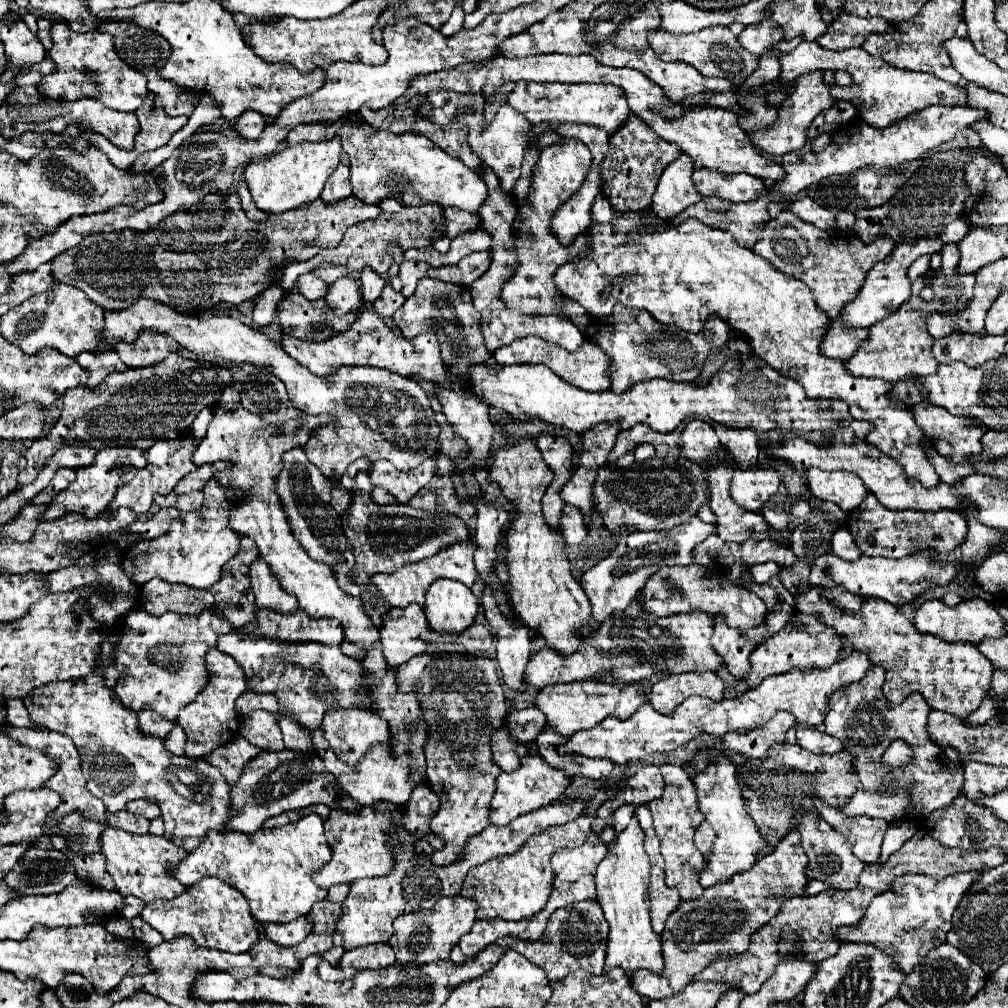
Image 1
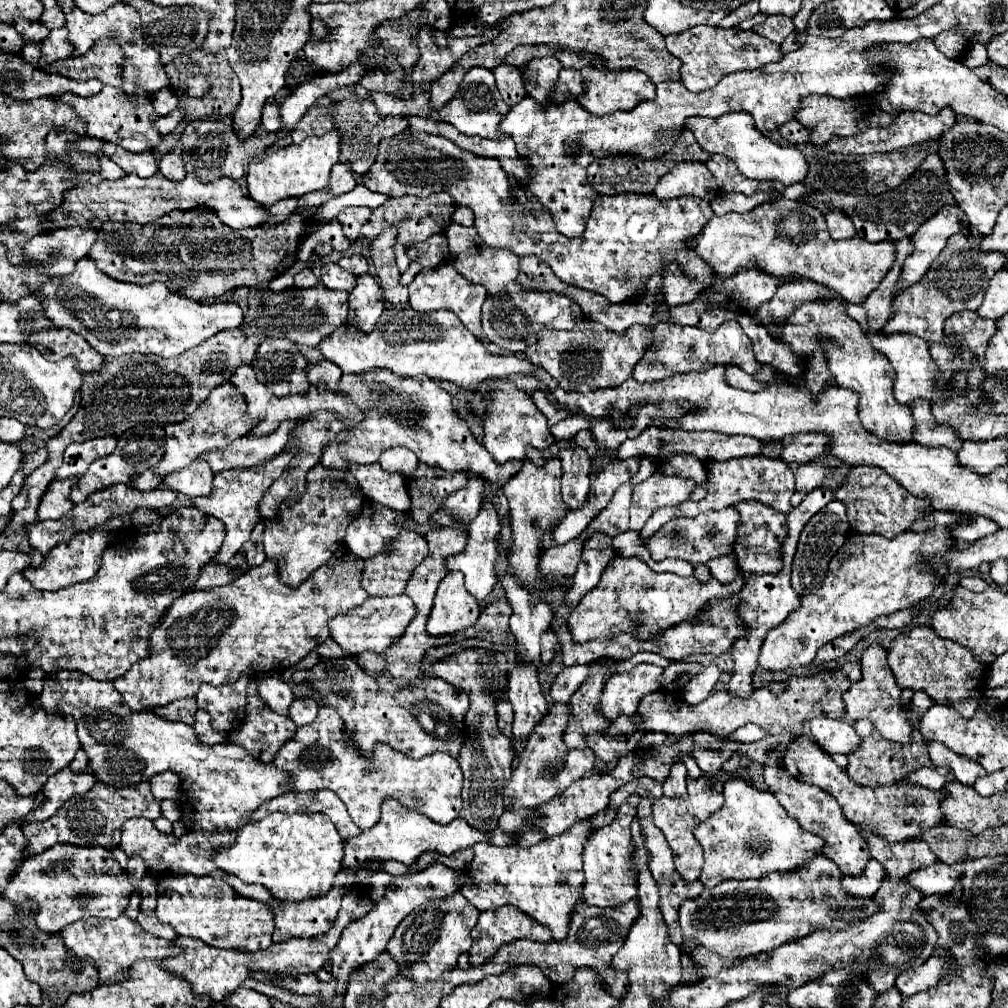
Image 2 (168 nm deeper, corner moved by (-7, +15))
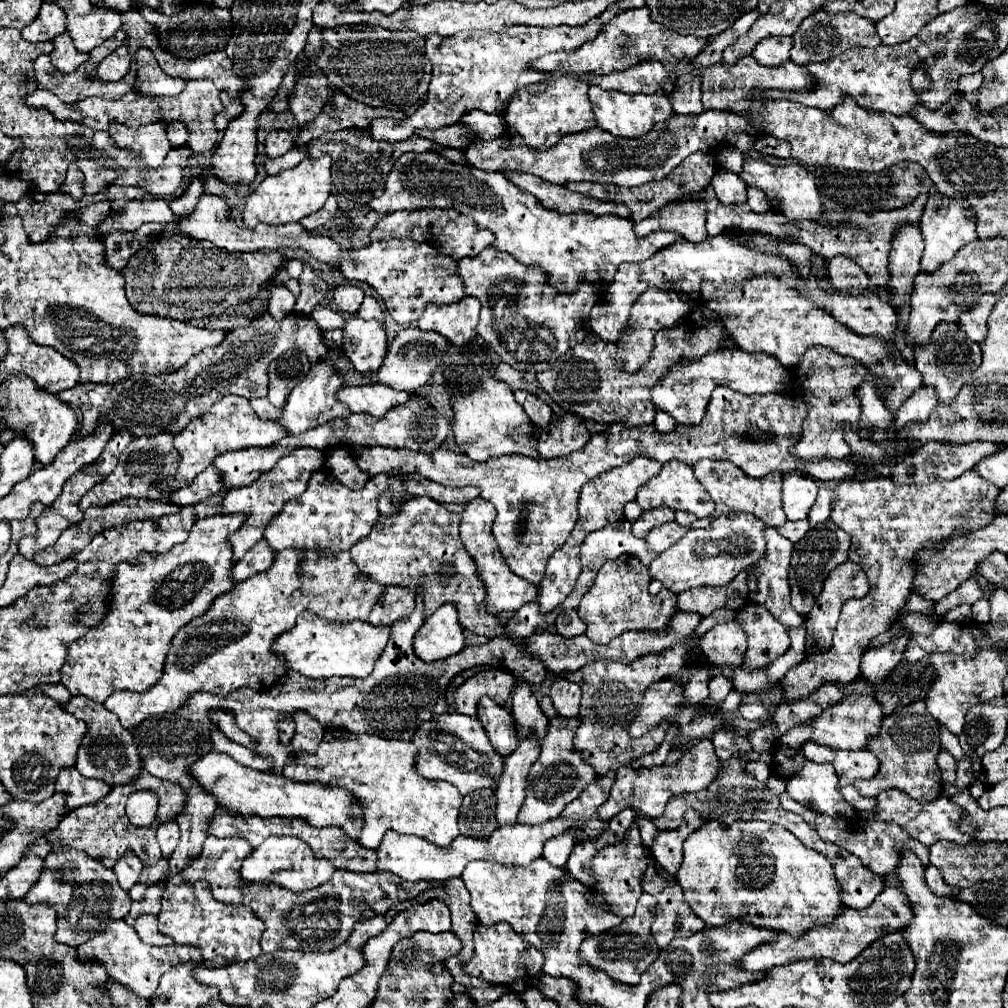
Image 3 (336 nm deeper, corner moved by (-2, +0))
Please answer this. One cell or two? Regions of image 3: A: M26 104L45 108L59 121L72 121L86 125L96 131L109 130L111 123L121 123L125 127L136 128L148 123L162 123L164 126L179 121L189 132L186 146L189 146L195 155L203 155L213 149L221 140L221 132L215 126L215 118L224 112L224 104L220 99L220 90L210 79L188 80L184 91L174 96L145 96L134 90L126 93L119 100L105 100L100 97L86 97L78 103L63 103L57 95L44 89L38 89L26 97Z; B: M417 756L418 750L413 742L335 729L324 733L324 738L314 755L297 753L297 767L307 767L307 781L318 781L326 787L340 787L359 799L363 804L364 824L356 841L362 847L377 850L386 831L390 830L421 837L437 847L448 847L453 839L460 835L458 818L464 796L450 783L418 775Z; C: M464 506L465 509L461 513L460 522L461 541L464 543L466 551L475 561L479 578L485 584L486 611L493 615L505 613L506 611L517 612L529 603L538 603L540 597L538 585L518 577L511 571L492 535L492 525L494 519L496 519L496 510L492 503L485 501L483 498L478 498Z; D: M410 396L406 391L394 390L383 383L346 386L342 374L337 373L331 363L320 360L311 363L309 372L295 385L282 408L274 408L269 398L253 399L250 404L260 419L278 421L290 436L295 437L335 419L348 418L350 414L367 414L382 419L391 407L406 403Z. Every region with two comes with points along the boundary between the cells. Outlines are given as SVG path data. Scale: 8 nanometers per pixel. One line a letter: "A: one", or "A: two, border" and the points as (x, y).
A: one
B: one
C: one
D: two, border (345, 387), (342, 387), (337, 392), (337, 397), (350, 413)

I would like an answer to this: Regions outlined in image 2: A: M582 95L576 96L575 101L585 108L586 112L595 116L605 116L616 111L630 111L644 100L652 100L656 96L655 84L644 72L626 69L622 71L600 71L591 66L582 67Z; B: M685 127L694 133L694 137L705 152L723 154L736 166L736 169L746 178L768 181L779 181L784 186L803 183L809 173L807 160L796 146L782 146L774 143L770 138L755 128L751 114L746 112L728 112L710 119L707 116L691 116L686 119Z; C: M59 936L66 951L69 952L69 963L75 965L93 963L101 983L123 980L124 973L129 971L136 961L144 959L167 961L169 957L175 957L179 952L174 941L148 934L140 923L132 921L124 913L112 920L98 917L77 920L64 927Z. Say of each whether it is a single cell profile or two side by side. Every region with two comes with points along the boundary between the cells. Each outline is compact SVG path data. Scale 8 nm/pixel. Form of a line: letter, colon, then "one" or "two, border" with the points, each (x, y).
A: one
B: one
C: one

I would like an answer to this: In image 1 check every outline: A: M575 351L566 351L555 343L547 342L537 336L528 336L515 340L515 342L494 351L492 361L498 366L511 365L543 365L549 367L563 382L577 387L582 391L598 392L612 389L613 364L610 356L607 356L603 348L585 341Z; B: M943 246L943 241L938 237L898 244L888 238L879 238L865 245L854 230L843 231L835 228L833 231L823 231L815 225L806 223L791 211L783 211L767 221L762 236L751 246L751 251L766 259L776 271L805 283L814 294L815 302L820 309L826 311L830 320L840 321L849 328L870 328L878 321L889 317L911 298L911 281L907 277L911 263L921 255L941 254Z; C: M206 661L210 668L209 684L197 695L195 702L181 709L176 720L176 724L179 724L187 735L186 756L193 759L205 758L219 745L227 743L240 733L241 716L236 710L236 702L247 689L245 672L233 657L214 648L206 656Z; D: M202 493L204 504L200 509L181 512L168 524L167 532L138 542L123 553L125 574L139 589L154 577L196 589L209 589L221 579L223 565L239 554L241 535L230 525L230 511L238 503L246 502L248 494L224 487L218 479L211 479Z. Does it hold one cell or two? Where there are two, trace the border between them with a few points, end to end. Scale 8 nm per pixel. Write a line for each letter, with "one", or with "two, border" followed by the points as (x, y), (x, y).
A: one
B: two, border (896, 244), (886, 257), (868, 271), (862, 287), (837, 315), (836, 320)
C: one
D: one

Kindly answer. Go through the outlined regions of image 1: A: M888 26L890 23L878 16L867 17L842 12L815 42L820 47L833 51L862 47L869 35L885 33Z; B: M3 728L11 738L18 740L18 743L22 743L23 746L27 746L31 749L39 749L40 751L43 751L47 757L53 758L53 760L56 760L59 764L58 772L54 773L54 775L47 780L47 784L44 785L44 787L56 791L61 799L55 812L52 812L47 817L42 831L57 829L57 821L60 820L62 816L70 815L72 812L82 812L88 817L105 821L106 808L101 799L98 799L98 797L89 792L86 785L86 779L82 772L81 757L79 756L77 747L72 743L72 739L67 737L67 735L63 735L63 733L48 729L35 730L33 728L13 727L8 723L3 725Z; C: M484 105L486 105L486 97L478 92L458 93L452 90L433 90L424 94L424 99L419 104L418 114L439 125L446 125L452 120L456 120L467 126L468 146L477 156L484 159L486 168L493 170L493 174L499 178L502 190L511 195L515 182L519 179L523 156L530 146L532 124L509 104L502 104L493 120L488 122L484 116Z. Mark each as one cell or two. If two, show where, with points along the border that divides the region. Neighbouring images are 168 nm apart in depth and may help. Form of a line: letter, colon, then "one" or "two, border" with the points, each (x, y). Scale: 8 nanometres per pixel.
A: one
B: one
C: one

